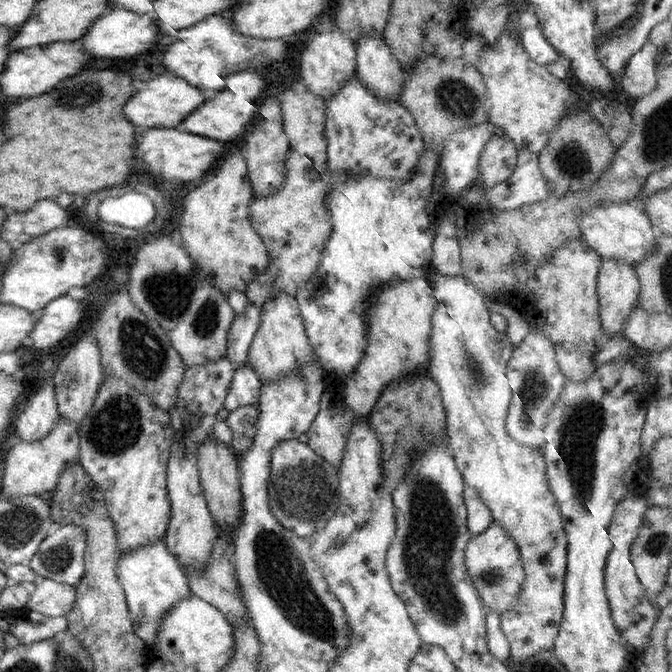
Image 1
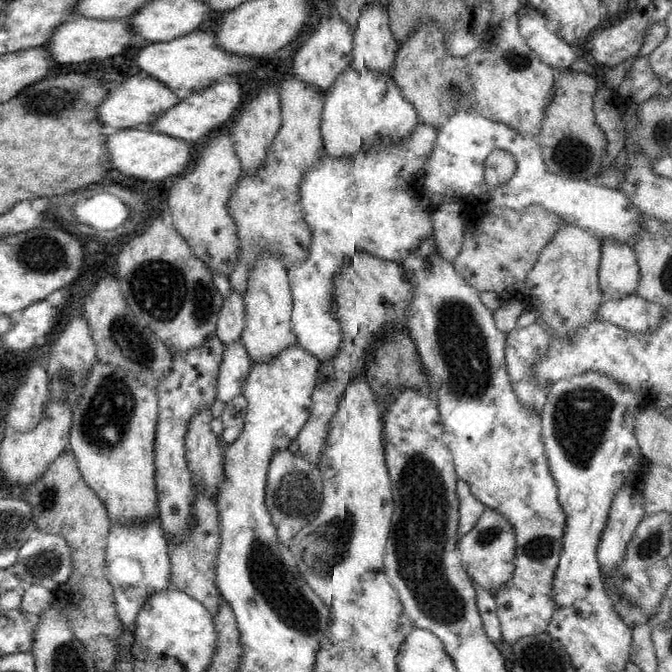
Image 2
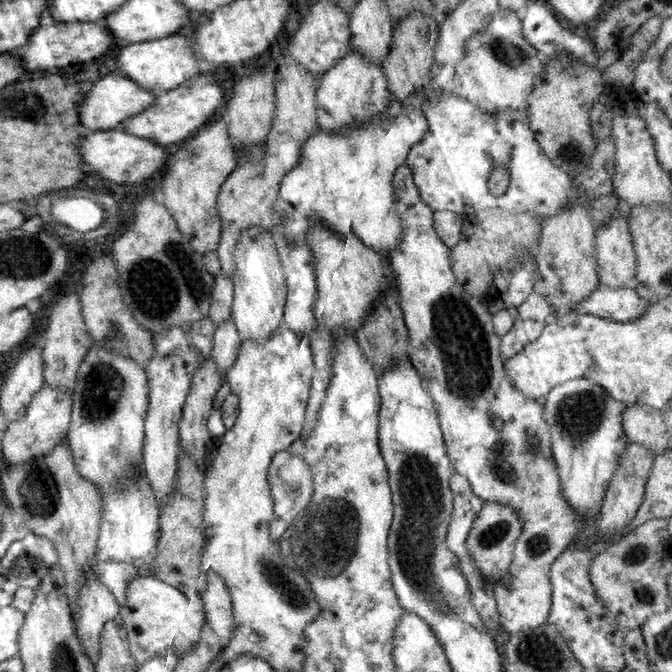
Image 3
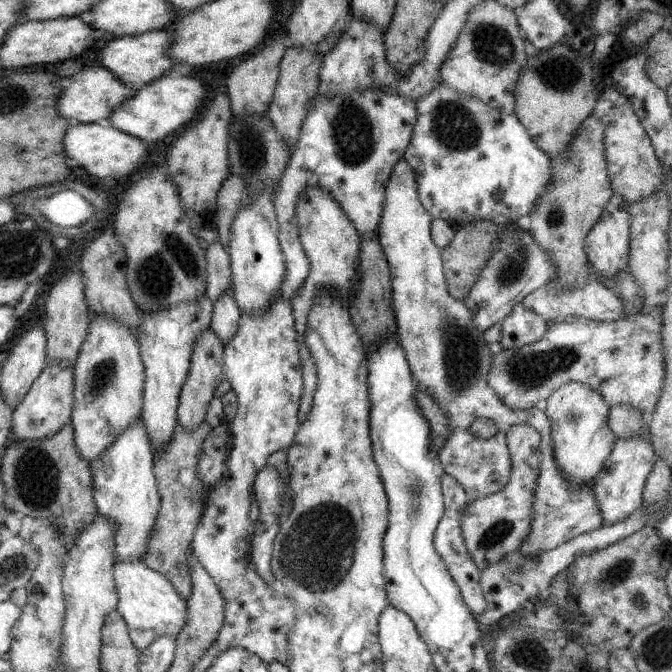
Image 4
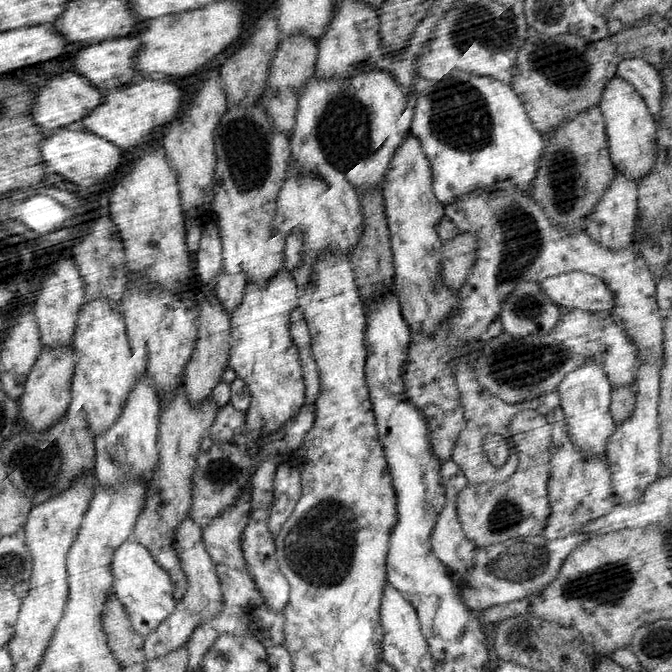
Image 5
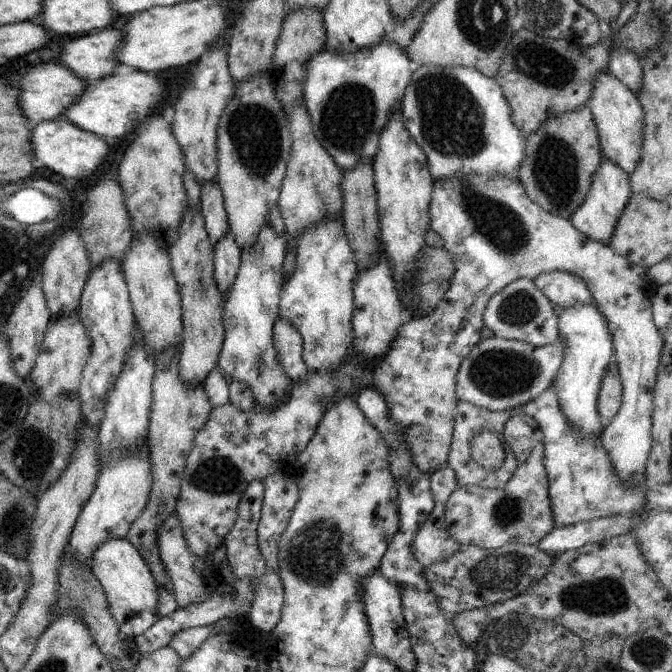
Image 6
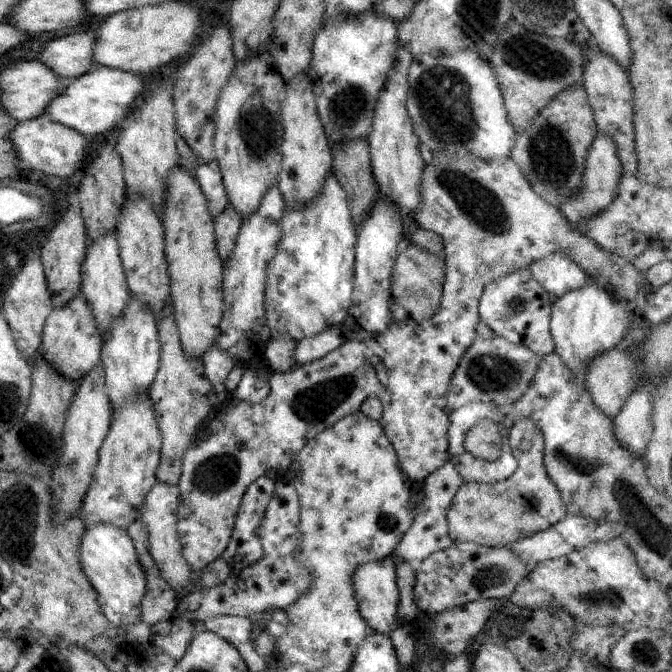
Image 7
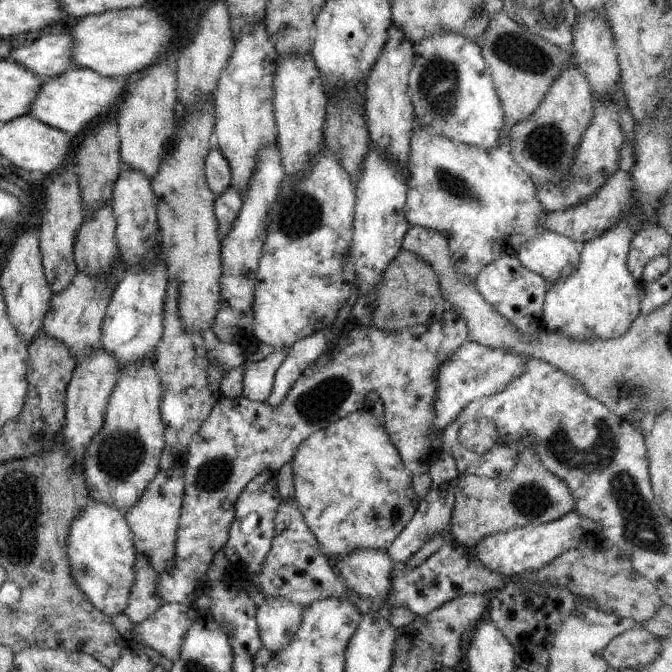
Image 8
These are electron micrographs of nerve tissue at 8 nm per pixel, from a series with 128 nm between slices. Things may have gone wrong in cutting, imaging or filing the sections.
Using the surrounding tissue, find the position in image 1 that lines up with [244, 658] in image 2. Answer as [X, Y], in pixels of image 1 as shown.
[249, 656]

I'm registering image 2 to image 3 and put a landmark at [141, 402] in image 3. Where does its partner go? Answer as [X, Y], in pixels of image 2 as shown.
[143, 402]

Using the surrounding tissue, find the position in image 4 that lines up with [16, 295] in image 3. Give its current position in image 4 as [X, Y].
[19, 289]

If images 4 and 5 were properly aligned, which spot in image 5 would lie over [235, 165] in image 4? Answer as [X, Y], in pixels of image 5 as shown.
[228, 172]

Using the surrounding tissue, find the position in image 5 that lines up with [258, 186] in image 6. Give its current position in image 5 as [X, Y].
[251, 193]

